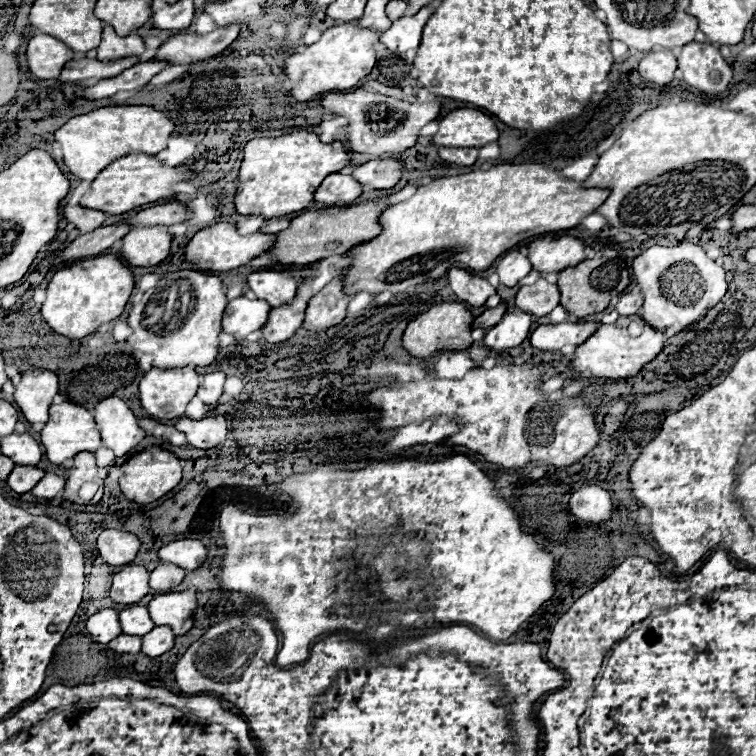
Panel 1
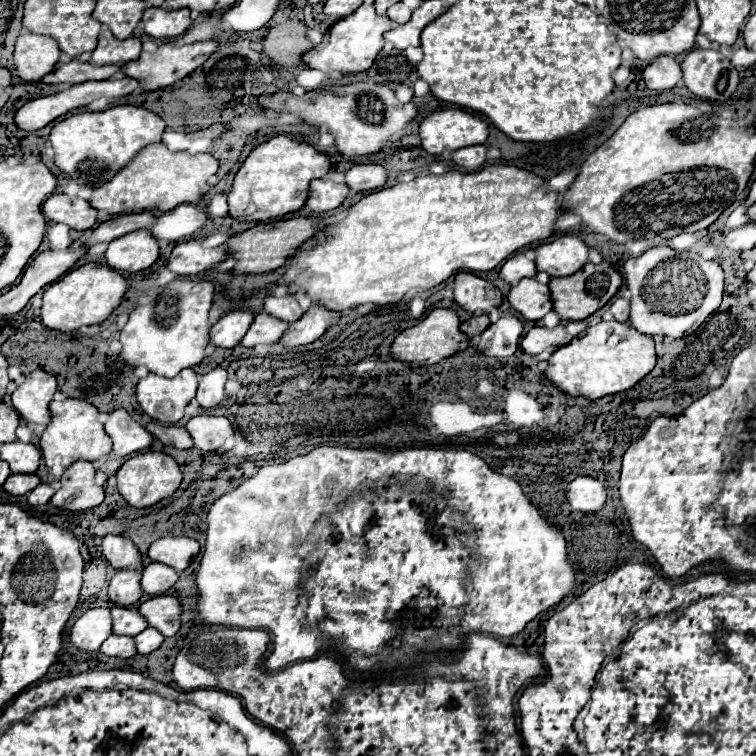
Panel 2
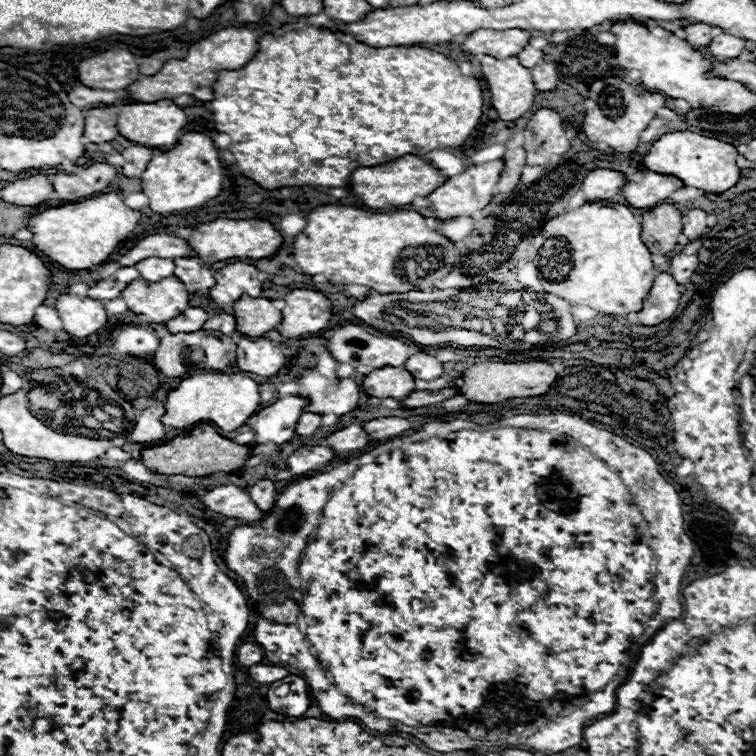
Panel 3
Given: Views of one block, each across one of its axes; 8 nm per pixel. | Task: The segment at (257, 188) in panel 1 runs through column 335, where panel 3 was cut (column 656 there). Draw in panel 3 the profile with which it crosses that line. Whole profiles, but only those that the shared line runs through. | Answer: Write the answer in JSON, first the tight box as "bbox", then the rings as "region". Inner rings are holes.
{"bbox":[644,130,740,194],"region":[[[684,130],[684,132],[664,134],[660,140],[656,140],[650,152],[644,156],[644,168],[658,174],[672,174],[690,188],[700,188],[710,194],[724,194],[740,178],[740,168],[736,166],[736,158],[738,152],[732,144]]]}

